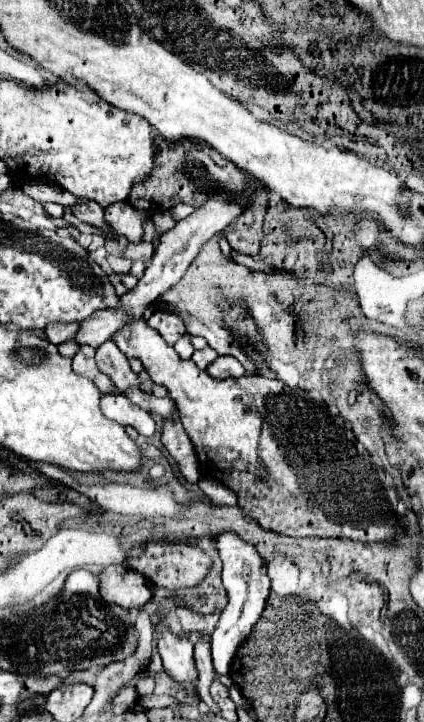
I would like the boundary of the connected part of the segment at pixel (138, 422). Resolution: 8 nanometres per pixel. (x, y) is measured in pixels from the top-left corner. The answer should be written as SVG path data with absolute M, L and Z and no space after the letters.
M103 394L101 410L107 418L115 420L121 426L133 426L141 436L155 436L157 426L149 412L133 404L125 394Z

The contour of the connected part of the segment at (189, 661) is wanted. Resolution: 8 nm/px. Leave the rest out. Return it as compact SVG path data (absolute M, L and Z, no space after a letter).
M167 628L159 632L159 654L163 660L165 672L173 678L173 682L181 684L183 688L197 688L199 672L193 660L193 644L177 634L171 634Z

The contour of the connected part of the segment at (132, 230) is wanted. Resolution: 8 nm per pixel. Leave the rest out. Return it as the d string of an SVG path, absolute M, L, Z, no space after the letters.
M127 200L125 202L117 202L117 204L111 204L105 210L107 224L115 232L123 234L129 242L135 242L135 244L139 244L143 240L143 224L145 224L147 218L149 218L147 212L135 210L133 204L129 204Z

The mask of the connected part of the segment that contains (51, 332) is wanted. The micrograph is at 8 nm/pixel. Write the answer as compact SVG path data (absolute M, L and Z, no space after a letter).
M78 322L73 323L53 323L45 327L45 334L49 341L55 345L72 340L79 329Z

